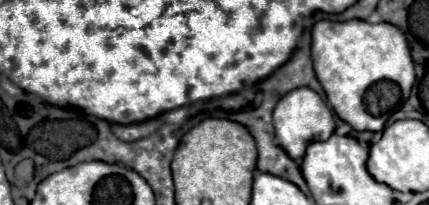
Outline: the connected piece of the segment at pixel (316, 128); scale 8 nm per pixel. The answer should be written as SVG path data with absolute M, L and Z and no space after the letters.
M296 88L280 98L276 104L273 115L273 126L276 128L278 144L286 150L286 154L294 160L302 158L306 152L306 146L314 140L328 140L334 132L334 116L330 106L320 98L318 92L312 88Z

